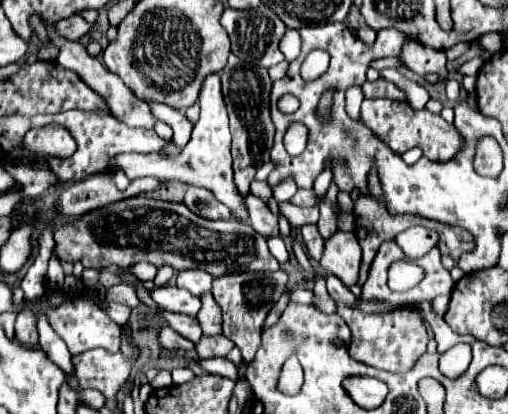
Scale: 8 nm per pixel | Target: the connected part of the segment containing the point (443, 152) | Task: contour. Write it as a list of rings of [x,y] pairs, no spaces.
[[[364,99],[361,104],[361,120],[373,130],[373,134],[379,140],[383,140],[397,154],[403,154],[409,148],[421,148],[423,156],[427,160],[447,162],[465,144],[463,136],[457,132],[457,128],[453,124],[447,124],[441,116],[431,114],[427,108],[415,110],[409,106],[409,102],[401,102],[401,100]]]

